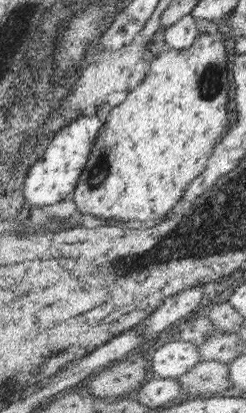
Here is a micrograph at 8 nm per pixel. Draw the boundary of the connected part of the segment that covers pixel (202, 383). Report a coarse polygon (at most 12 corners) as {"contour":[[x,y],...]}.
{"contour":[[200,362],[178,378],[190,394],[230,388],[228,366]]}

